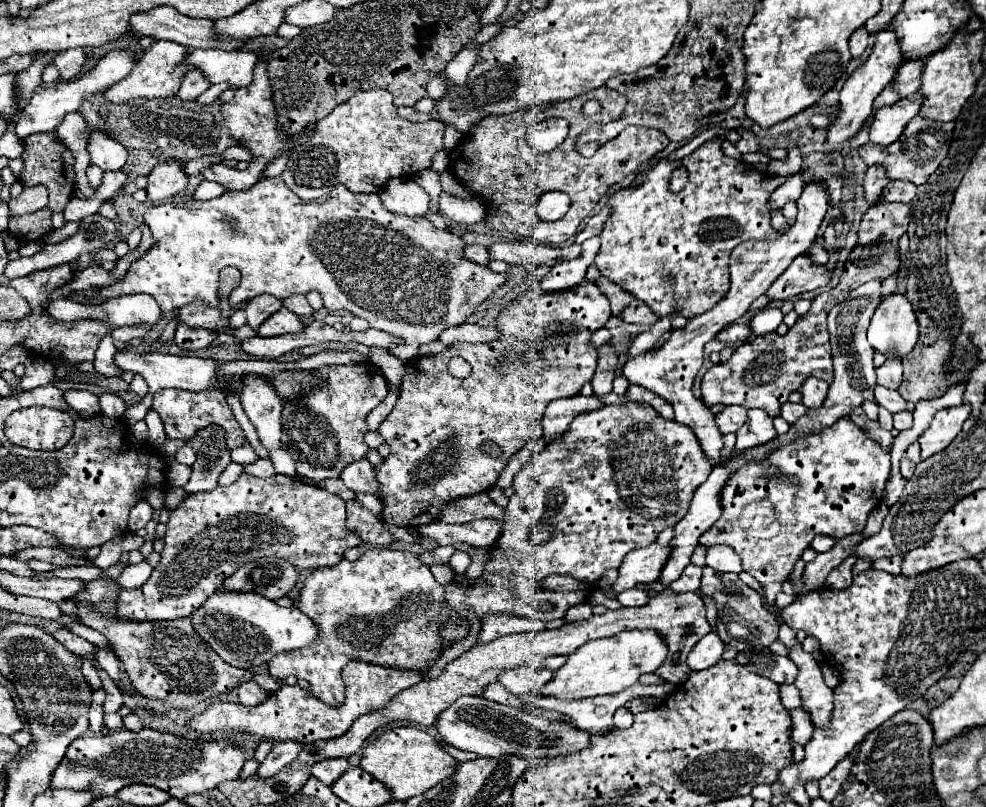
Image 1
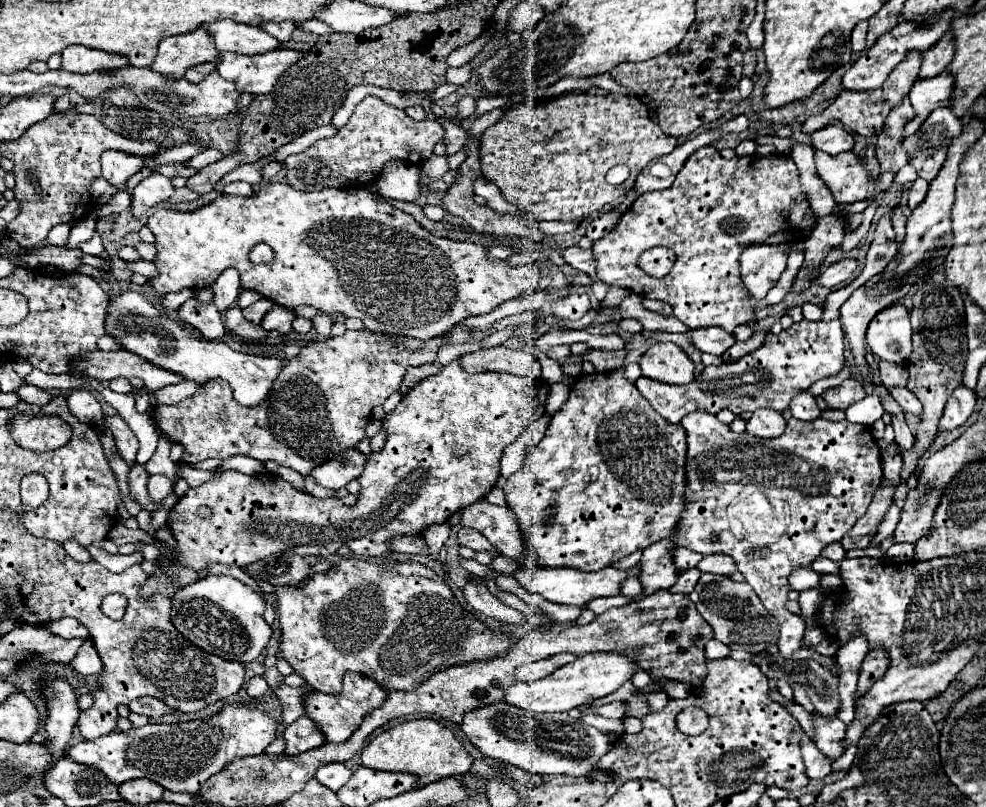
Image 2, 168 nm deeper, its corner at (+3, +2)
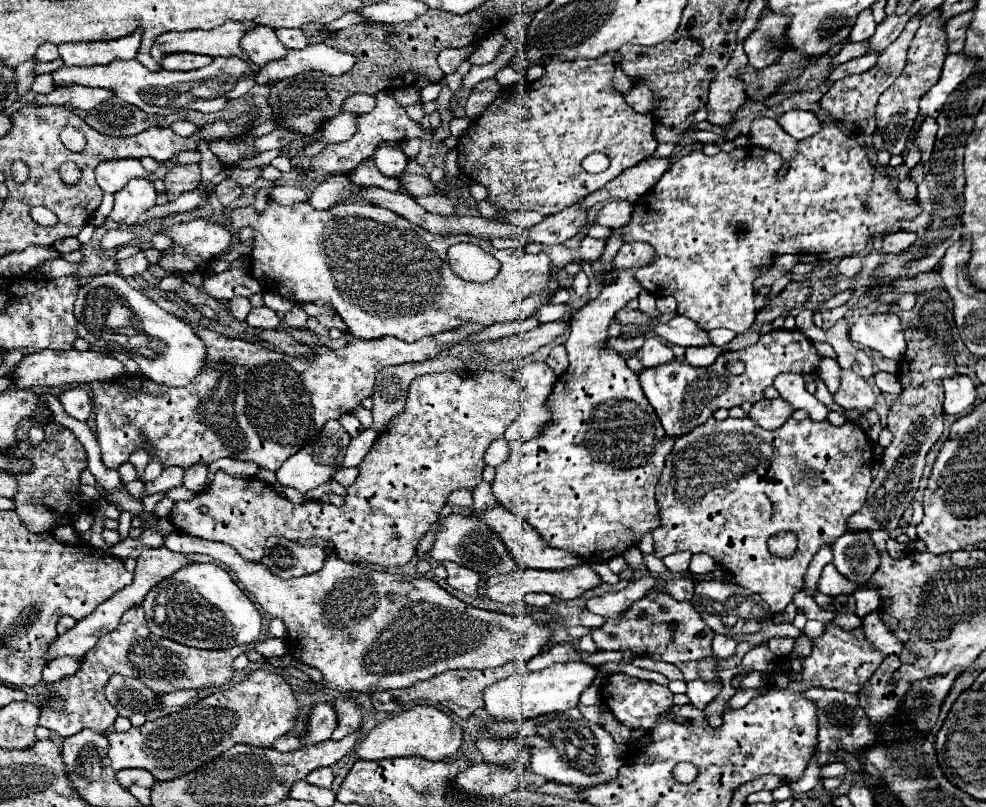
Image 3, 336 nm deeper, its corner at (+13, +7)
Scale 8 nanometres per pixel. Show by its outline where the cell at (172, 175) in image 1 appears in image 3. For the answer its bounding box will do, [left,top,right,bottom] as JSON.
[110,179,156,225]

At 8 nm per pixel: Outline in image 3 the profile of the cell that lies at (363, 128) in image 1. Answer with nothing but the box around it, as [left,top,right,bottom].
[300,91,422,187]

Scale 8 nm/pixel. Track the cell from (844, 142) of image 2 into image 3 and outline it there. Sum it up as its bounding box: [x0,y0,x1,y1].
[778,109,820,141]

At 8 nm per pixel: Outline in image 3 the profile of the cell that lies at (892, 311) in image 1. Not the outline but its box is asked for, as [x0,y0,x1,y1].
[848,313,906,361]

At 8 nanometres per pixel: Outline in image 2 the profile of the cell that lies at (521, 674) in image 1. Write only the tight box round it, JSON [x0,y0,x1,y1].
[514,654,576,680]

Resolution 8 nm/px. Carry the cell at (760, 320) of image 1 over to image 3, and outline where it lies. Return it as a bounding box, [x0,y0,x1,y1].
[708,329,736,347]

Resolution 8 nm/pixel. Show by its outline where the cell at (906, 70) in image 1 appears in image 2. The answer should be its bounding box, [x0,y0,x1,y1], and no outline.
[920,32,954,78]

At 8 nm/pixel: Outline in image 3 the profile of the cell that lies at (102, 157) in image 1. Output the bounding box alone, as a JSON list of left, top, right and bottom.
[96,159,166,193]

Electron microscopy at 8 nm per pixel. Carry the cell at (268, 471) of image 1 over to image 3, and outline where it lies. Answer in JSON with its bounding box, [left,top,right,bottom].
[182,465,208,491]

